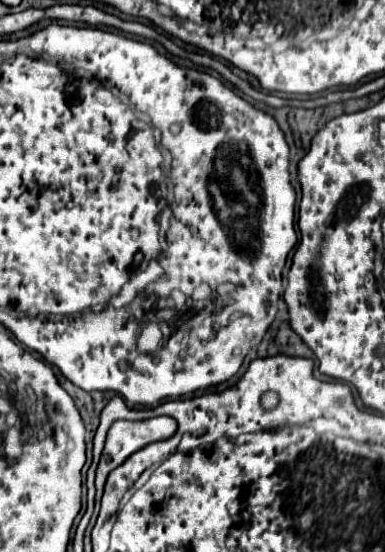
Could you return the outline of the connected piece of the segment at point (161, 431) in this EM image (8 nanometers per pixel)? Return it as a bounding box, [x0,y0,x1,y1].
[99,416,177,472]

